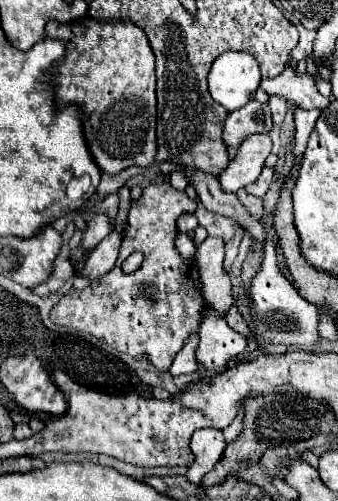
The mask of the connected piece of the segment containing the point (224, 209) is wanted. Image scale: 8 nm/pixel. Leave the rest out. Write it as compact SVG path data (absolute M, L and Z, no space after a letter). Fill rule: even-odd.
M186 169L190 173L190 181L198 191L200 201L204 203L204 207L208 211L214 211L218 215L226 215L234 221L238 221L244 229L248 229L252 233L252 237L264 245L266 241L266 229L262 219L254 219L248 215L248 211L242 207L242 203L238 201L238 197L234 193L224 193L218 179L214 175L208 173L200 173L194 169Z

